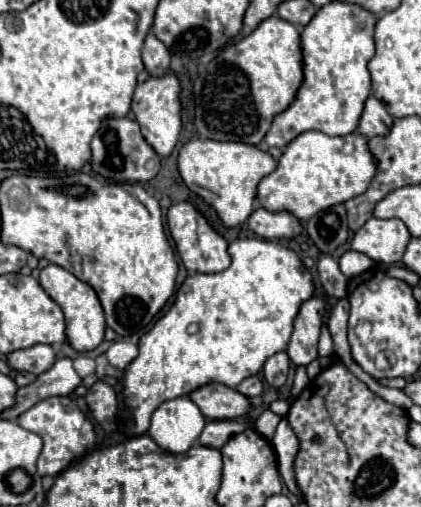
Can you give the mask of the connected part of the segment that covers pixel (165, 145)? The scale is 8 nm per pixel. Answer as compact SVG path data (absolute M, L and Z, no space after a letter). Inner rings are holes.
M166 73L164 77L150 77L144 83L140 83L134 91L132 99L132 111L136 121L140 123L144 139L154 147L154 151L160 157L168 157L172 149L178 143L180 131L182 131L182 103L180 103L180 79L172 73Z

